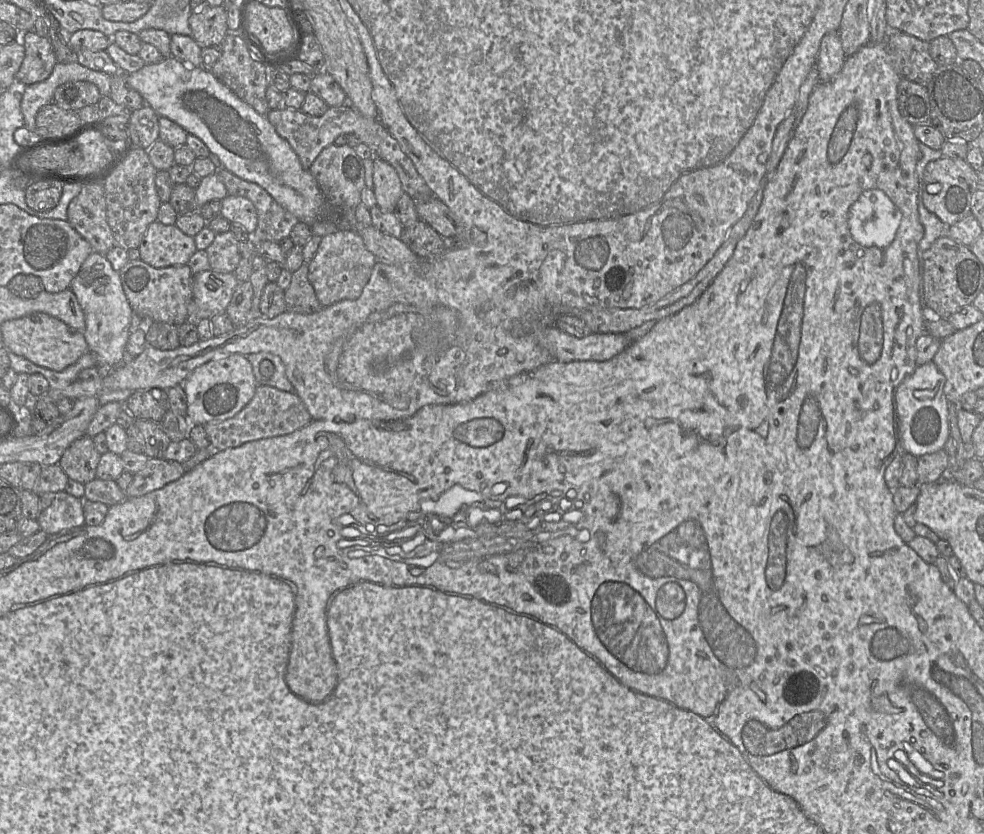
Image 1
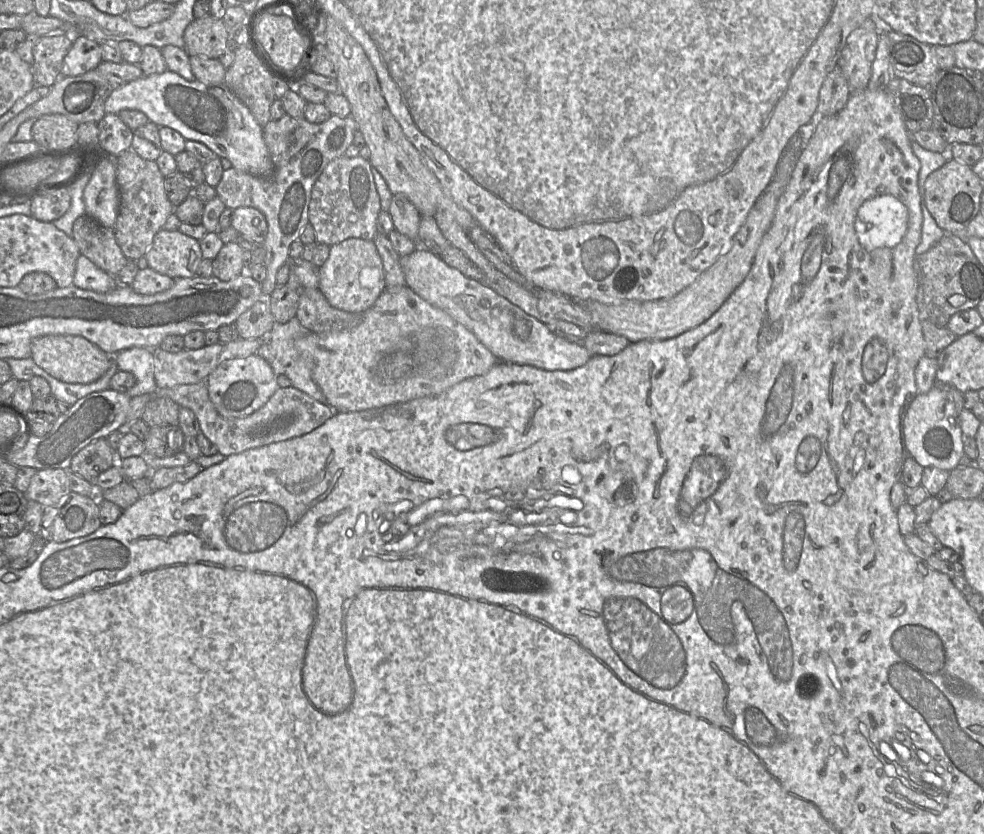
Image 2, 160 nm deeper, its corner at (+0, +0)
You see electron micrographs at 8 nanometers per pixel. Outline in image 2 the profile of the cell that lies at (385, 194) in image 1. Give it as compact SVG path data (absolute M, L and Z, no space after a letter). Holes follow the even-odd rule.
M395 194L392 197L389 212L394 228L408 238L417 241L422 214L405 196Z

